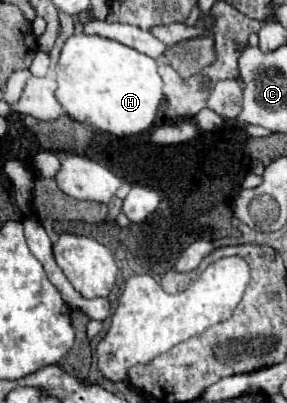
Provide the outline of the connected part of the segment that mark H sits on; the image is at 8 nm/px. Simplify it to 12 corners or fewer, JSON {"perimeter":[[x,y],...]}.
{"perimeter":[[75,31],[57,101],[99,131],[149,129],[163,99],[157,61]]}

